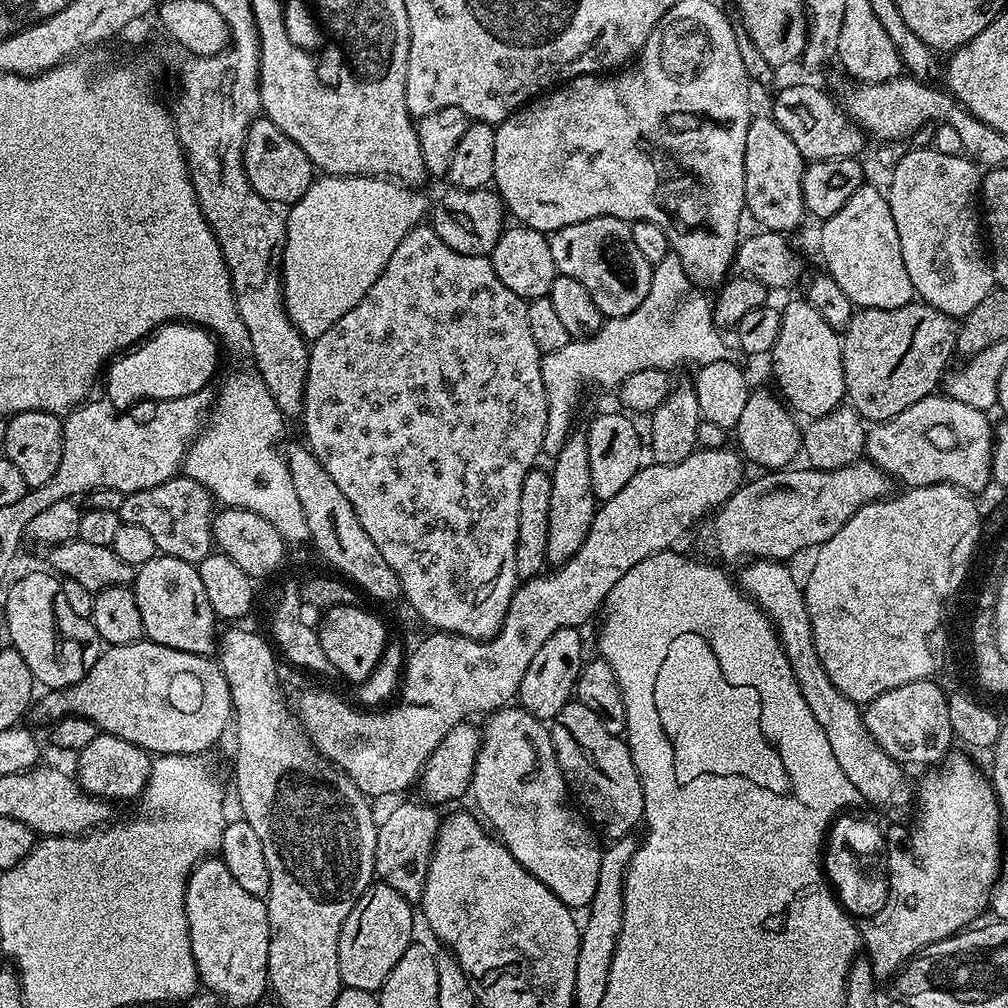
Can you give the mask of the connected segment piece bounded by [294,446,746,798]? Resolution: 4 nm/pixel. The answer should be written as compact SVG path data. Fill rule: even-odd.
M731 447L723 448L700 448L692 452L686 458L682 458L682 462L677 464L658 464L655 462L645 463L634 474L634 478L630 478L630 482L626 482L626 486L622 486L622 490L618 490L618 494L614 494L614 498L603 501L597 507L594 514L594 522L590 526L590 534L586 534L586 542L582 542L582 550L578 550L578 554L574 554L574 558L570 558L566 563L553 567L551 570L545 571L539 576L535 576L532 580L525 580L517 587L516 593L512 595L510 606L506 610L506 618L504 625L500 627L499 632L492 637L491 640L472 640L468 636L457 636L455 632L438 632L435 630L429 631L428 637L417 646L416 649L407 653L404 661L402 683L398 689L397 704L389 703L387 706L381 707L379 710L369 710L367 707L357 706L350 702L347 704L340 696L335 696L332 692L304 692L300 696L300 701L294 704L295 711L298 713L298 723L306 733L307 739L321 753L327 755L328 763L336 765L344 773L349 776L354 782L354 786L358 786L358 790L362 790L365 796L369 798L377 798L376 796L392 796L395 792L404 792L408 787L417 783L420 771L424 768L424 763L430 758L430 754L434 754L434 750L438 746L438 742L442 742L442 738L446 738L446 734L450 734L450 730L454 730L454 726L467 721L469 718L476 718L479 712L483 714L491 714L500 708L509 707L517 699L520 683L522 678L526 678L526 670L530 666L530 662L534 662L534 654L538 654L538 650L542 650L542 642L546 642L546 638L550 638L550 634L554 634L554 630L562 630L563 628L580 628L584 623L595 614L599 613L605 607L610 590L614 590L614 586L618 582L618 578L622 578L622 574L626 574L626 570L630 570L634 566L638 566L638 562L642 562L646 558L650 558L659 552L669 551L673 547L672 544L691 524L696 524L704 515L715 513L716 509L721 504L726 503L731 496L745 483L746 475L744 476L745 461L742 459L739 451L733 450Z

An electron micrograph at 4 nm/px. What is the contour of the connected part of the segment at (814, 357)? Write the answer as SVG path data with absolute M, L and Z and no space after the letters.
M800 298L783 305L778 342L774 342L770 361L776 384L780 387L779 395L793 413L801 412L804 418L815 418L841 407L846 393L840 341L837 329L831 328L819 308L809 304L807 299Z

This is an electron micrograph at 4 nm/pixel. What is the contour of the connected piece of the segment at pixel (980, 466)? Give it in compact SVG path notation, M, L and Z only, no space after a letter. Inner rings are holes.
M933 394L914 402L914 406L906 406L906 410L894 418L873 423L864 437L864 451L867 459L877 464L889 478L893 481L901 480L908 488L953 484L963 492L977 494L992 480L994 424L988 418L988 412L966 406L966 402L958 402L950 395Z

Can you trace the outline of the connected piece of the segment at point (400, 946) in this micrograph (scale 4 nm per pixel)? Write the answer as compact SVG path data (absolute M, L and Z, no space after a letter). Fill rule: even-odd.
M379 882L369 884L340 928L338 970L343 987L379 993L398 958L402 958L413 943L412 908L410 901L398 890Z

